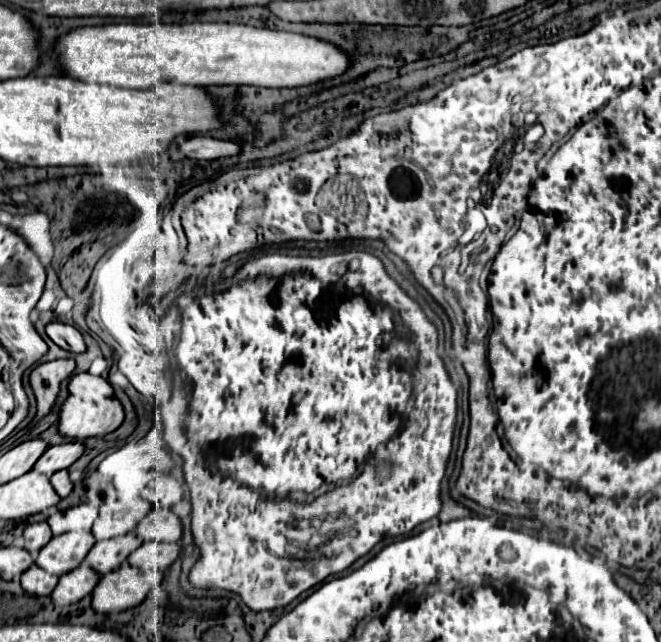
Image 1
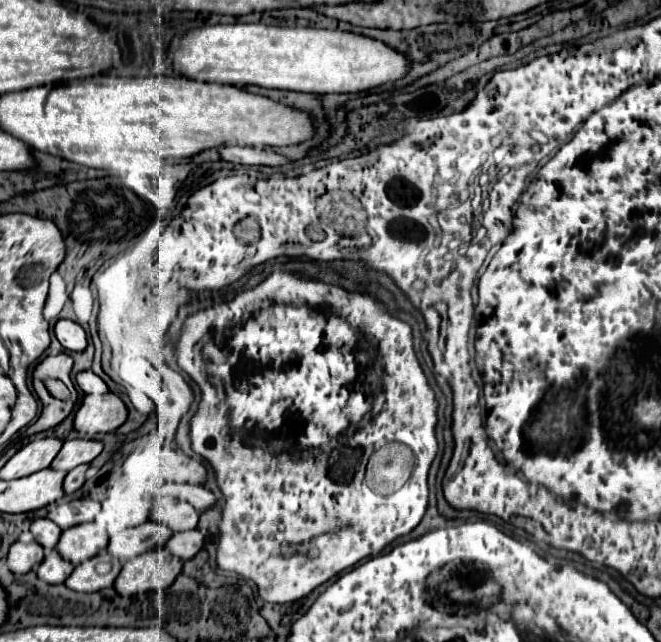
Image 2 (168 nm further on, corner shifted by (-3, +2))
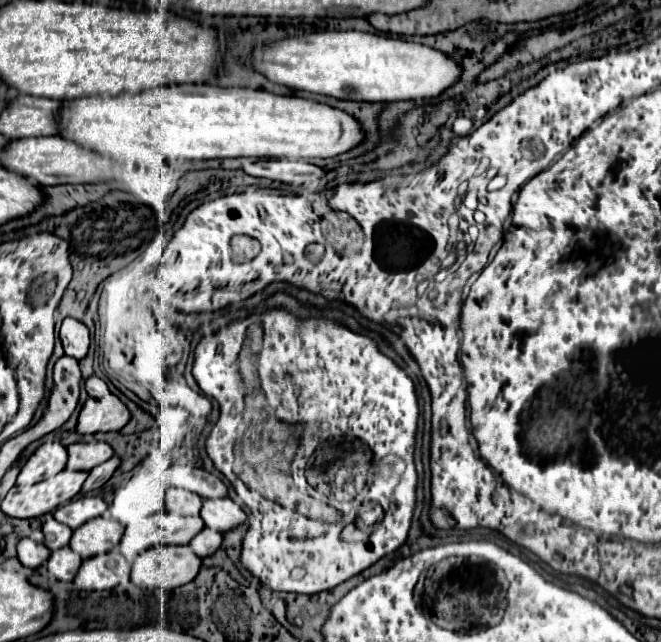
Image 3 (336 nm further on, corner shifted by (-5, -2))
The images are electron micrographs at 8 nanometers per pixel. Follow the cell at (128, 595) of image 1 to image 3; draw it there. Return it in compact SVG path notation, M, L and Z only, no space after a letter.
M158 545L134 559L130 583L144 589L176 589L198 575L200 563L200 557L188 545Z

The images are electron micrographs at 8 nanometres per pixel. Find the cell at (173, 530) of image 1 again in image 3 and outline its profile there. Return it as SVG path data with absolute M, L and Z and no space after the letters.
M170 487L166 493L166 509L172 515L198 515L200 507L202 507L202 497L190 491Z

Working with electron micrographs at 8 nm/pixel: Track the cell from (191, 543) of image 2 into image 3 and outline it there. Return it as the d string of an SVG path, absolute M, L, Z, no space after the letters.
M204 527L204 529L188 543L188 547L190 547L196 555L200 555L200 557L208 557L208 555L212 555L212 553L220 547L220 543L222 543L222 533L210 531L208 527Z

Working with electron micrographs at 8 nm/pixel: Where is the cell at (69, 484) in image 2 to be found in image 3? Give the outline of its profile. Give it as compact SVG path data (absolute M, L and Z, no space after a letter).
M114 455L114 457L108 459L106 463L100 463L98 467L94 467L94 469L88 473L86 483L82 485L82 493L88 493L88 491L92 491L92 489L102 487L102 485L112 477L112 473L116 471L118 465L120 465L120 459Z

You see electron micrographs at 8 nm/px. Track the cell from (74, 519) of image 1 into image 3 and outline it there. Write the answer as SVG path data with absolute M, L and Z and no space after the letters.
M80 497L80 499L74 499L70 503L64 503L52 515L60 523L66 523L70 529L78 529L86 521L100 517L106 511L106 507L108 505L100 497Z

